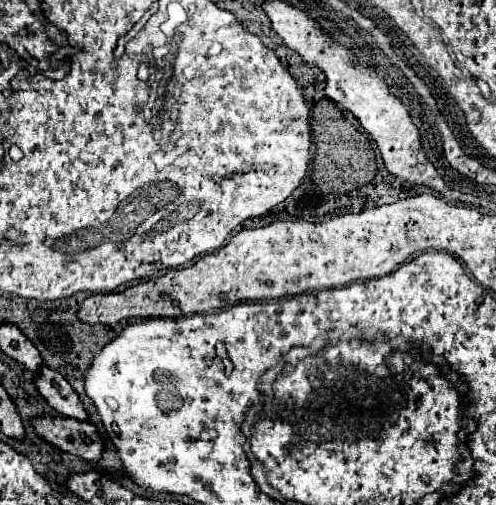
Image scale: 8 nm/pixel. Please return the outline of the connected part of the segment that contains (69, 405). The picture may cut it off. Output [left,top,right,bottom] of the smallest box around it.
[37,367,89,421]

